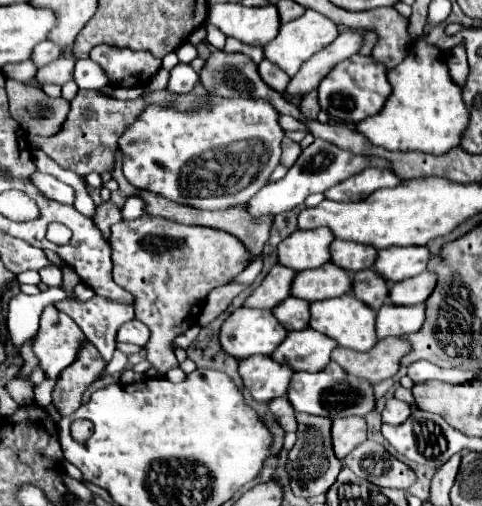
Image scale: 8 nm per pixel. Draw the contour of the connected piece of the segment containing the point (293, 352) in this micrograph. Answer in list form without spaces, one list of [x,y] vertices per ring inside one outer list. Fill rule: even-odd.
[[[308,327],[288,333],[286,339],[272,353],[272,359],[288,365],[294,371],[316,373],[330,363],[330,353],[334,347],[336,343],[330,337]]]

